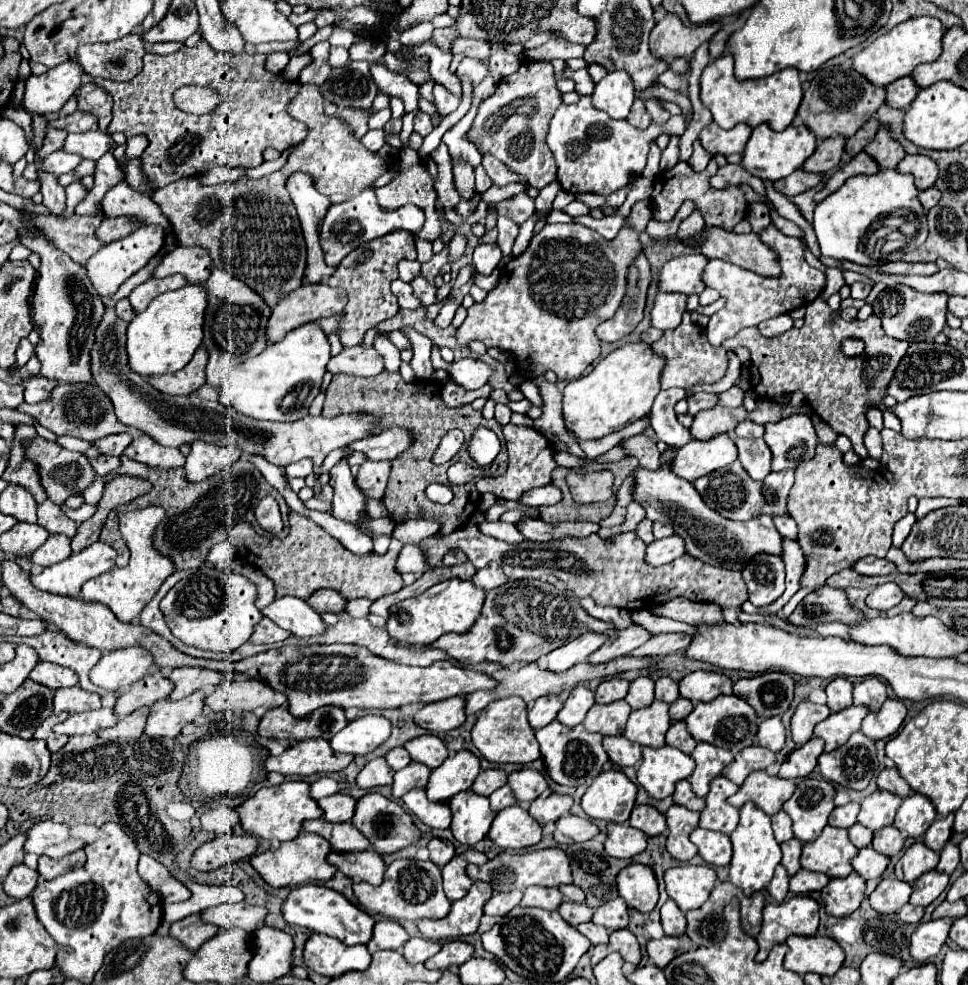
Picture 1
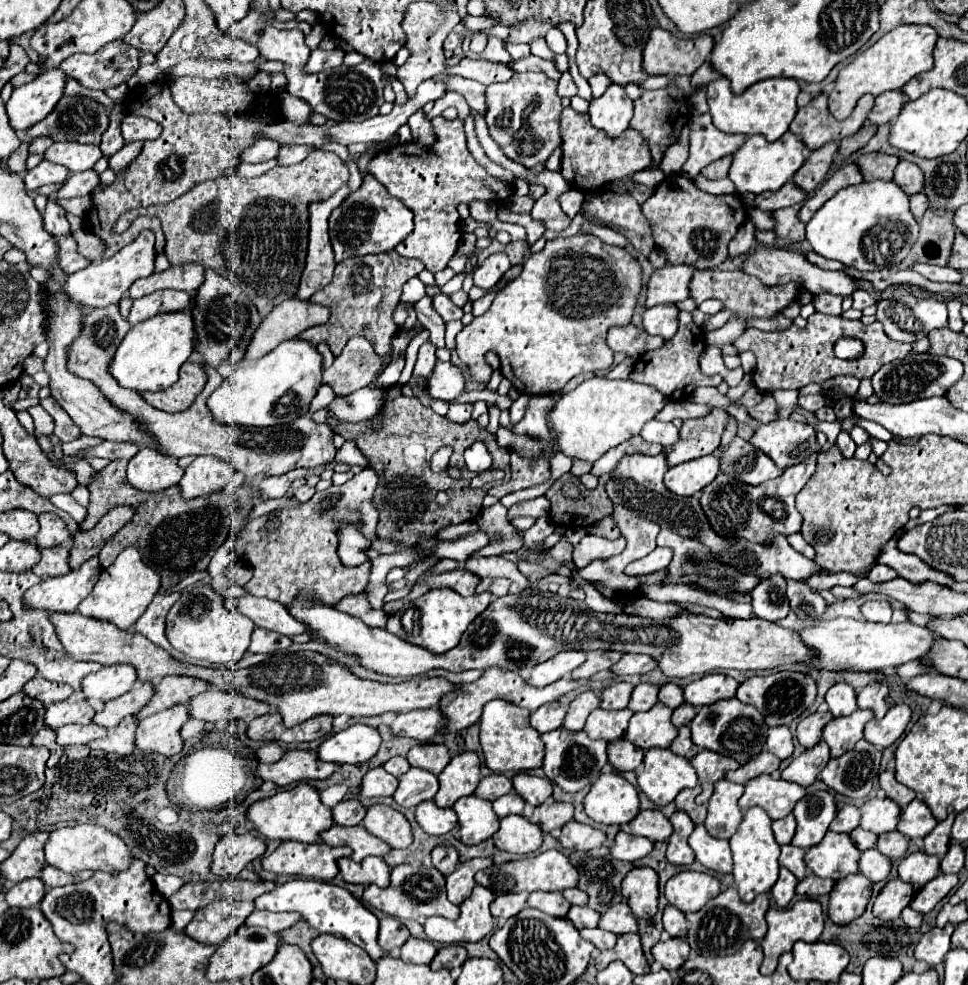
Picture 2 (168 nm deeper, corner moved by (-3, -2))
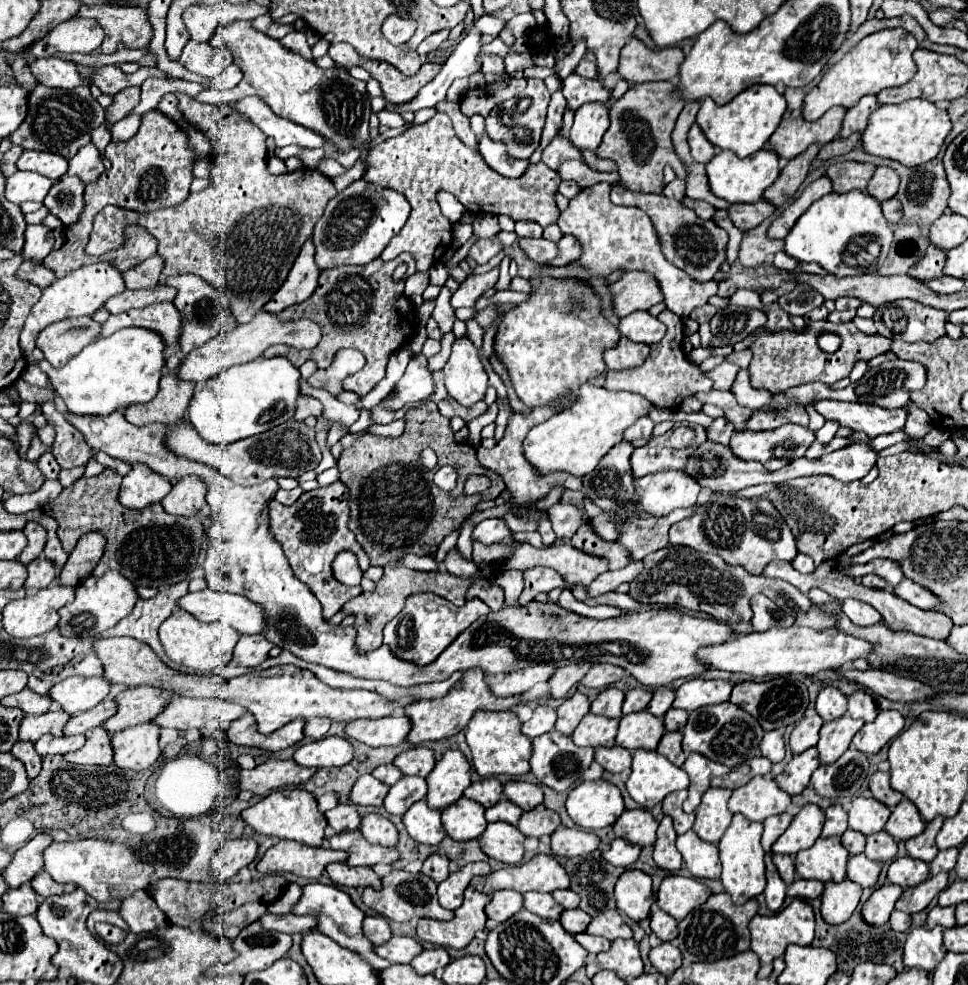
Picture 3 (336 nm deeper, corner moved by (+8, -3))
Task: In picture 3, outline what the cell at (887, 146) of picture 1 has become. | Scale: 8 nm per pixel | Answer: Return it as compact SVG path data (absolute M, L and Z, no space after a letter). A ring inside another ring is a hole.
M837 162L831 164L825 172L825 176L833 184L833 192L845 194L851 190L865 192L871 174L875 172L873 164L861 164L861 162Z

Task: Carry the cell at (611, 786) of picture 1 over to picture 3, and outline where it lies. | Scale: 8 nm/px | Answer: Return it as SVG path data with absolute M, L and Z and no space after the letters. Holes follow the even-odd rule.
M583 780L567 796L567 814L577 826L585 830L611 826L621 816L621 812L621 792L607 780Z

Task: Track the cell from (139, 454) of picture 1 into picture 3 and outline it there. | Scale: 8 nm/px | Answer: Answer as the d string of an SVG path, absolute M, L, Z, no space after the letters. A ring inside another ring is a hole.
M133 466L123 478L119 502L129 510L143 510L155 502L161 502L171 488L173 486L169 480L147 470L147 466Z

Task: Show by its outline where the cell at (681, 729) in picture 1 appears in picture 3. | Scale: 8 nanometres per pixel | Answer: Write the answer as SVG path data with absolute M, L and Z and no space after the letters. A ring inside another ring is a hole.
M667 732L657 748L659 754L663 754L667 760L671 760L675 766L683 766L685 762L685 752L681 750L681 734L679 732Z

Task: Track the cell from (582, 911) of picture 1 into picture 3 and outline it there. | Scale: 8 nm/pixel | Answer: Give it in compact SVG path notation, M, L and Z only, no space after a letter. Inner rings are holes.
M575 908L575 910L565 910L565 912L561 914L559 922L561 922L561 926L563 926L569 934L579 934L579 932L583 932L583 930L587 928L587 924L591 922L591 916L585 914L583 910Z

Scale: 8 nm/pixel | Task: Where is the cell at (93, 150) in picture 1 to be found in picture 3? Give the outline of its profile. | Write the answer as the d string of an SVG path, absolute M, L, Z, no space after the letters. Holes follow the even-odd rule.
M25 150L17 160L17 170L39 172L41 176L47 176L49 180L59 180L59 176L63 176L67 172L67 160L59 158L59 154L51 154L51 152Z

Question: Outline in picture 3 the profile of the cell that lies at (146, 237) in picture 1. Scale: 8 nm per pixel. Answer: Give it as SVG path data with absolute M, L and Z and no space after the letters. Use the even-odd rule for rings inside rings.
M99 262L99 264L91 264L91 266L83 266L71 274L67 274L65 278L55 280L51 286L47 286L47 290L43 290L39 302L31 308L25 326L23 326L23 334L19 336L19 346L21 350L29 356L35 348L35 334L39 334L39 330L43 330L45 326L65 320L65 318L79 318L79 316L91 316L95 314L111 296L117 296L119 292L125 290L121 272L117 268L113 268L107 262Z

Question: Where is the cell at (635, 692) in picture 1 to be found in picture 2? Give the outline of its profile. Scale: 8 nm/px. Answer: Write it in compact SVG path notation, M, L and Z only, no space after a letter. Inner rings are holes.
M640 683L634 687L632 691L632 697L630 697L630 703L628 707L638 713L638 711L648 711L650 707L654 707L654 703L658 703L658 685L652 685L652 683Z

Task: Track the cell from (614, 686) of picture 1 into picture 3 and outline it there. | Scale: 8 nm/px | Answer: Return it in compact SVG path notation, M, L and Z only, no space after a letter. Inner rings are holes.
M605 688L599 692L599 696L591 702L591 712L607 718L621 718L621 704L623 704L623 692L619 688Z

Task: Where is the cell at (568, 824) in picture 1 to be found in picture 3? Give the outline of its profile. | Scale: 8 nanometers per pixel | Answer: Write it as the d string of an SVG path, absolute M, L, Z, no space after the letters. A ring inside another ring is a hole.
M559 826L551 834L551 850L557 856L573 858L573 856L589 854L589 852L597 850L597 846L599 846L599 838L593 832L587 832L587 830Z

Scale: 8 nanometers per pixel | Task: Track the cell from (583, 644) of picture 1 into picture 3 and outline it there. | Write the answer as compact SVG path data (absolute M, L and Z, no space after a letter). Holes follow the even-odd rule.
M529 666L523 670L509 672L501 682L491 686L491 692L495 696L517 696L533 688L537 682L547 682L551 674L555 672L555 666Z

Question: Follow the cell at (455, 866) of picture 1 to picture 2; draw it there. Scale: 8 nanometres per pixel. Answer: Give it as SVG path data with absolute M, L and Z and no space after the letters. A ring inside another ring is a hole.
M470 859L464 863L456 865L456 871L446 877L446 889L448 889L448 899L454 905L460 905L464 899L470 897L474 889L474 875L480 869L486 869L492 865L492 859Z

